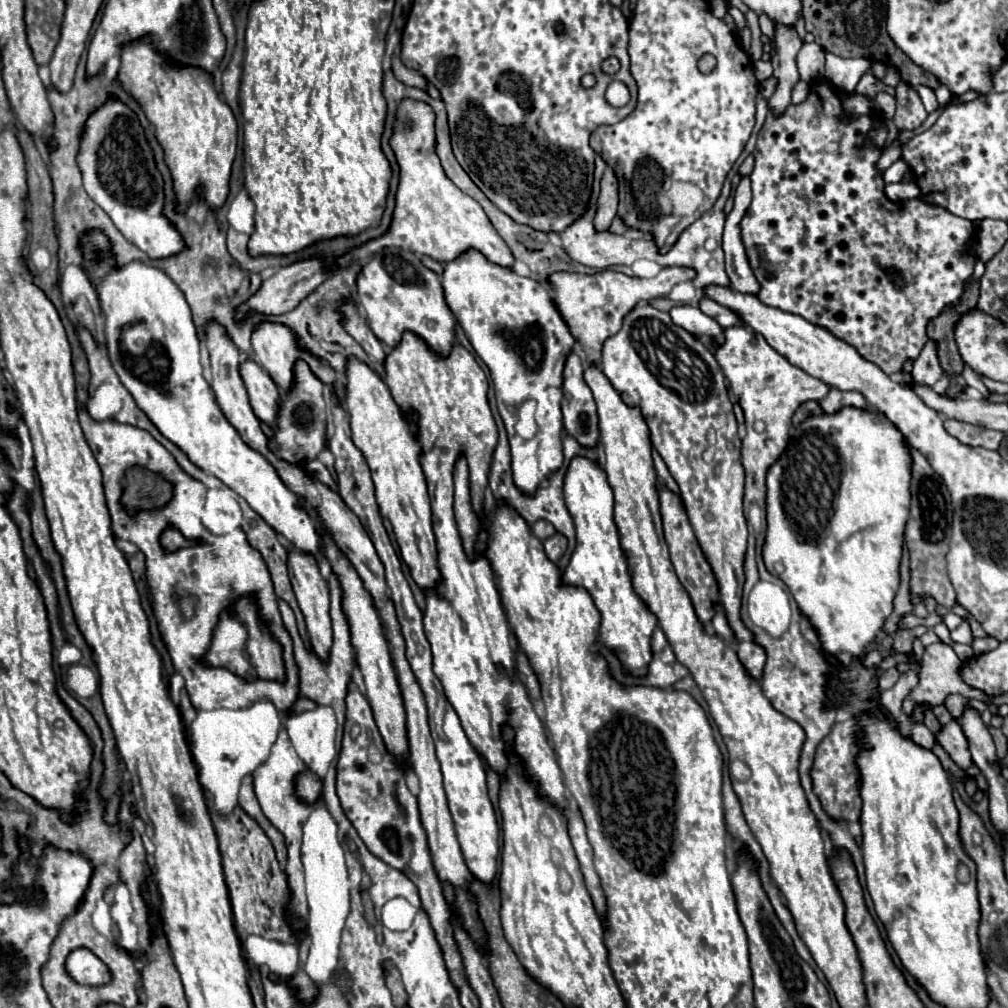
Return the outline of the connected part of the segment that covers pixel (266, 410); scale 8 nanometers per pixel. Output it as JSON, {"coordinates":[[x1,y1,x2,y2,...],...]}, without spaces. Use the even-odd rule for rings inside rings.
{"coordinates":[[245,358,239,364,241,380,247,388,249,404,259,420,263,420,269,426,275,426,275,406,279,402,279,390,271,376,251,358]]}

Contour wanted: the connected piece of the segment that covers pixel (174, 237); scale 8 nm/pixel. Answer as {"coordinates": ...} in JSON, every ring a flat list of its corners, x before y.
{"coordinates":[[111,96,105,104,101,104,89,118,79,136,79,152,77,152,77,166,83,176,83,186,93,202,97,202,119,228,119,232,133,242,139,250,143,250,153,260,167,260,181,254,187,244,179,230,163,216,165,204,165,190,163,190,163,176,155,166,153,150,145,138,145,130,137,118,137,114,125,106,117,96]]}

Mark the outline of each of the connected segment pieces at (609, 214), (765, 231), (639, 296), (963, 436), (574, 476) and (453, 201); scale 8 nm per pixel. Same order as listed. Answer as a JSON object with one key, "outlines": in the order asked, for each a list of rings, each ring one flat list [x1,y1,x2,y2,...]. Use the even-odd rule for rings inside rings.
{"outlines":[[[609,168,601,180,601,194,599,194,599,210,595,214,595,228,605,230,617,214,619,204,619,180,615,172]],[[813,92,803,100,801,104,789,104,783,114,775,116,773,110,769,110,767,120,763,128,759,130,757,136,757,148,755,148,755,168,751,172,751,182,753,182,753,200,751,206,747,208,743,220,739,222,741,228,741,240,749,258,749,266,755,274,755,278,761,284,761,290,757,298,773,308,779,308,783,312,799,314,807,322,823,326,831,330,837,338,843,338,845,342,851,342,863,354,863,358,875,362,877,366,883,366,883,372,893,376,903,368,903,362,907,358,917,358,919,350,923,348,923,342,927,342,927,322,935,318,945,306,959,302,965,280,973,274,975,266,975,256,969,252,971,240,973,240,973,228,971,222,965,218,959,218,951,214,949,210,943,210,935,204,929,204,921,198,913,198,909,202,893,202,885,196,885,182,883,174,877,170,877,160,881,156,881,148,871,144,867,134,881,124,881,116,861,116,861,118,849,118,843,114,843,100,847,94,837,94,835,92]],[[661,268,655,278,635,278,613,270,603,270,597,274,571,274,571,272,553,272,547,280,553,290,553,302,559,314,563,316,569,332,581,346,589,366,599,364,603,342,609,336,615,336,623,324,623,318,641,302,667,296,675,284,687,282,695,276,695,270,687,268]],[[945,420,945,422,947,422,947,432,969,446,981,446,987,450,997,450,999,442,1003,440,1003,432,997,432,997,430,973,426,973,424,967,424,961,420]],[[575,456,563,478,563,492,565,484,565,504,569,504,567,510,577,528,577,548,563,572,563,582,583,586,593,596,595,606,601,612,601,642,617,652,623,666,627,666,631,674,643,676,647,672,647,664,651,662,651,634,657,626,657,618,633,590,627,556,621,548,619,532,613,520,613,494,607,476,597,462]],[[403,98,399,102,395,110,395,126,393,126,389,146,399,164,399,186,395,194,395,210,393,210,391,226,383,236,369,240,359,248,349,250,345,256,339,256,337,264,341,268,351,266,353,260,367,262,371,254,387,246,397,246,397,248,407,246,409,250,431,256,437,262,455,260,461,252,475,248,499,266,513,264,511,250,507,250,507,244,503,242,503,238,499,238,497,230,491,226,479,202,463,194,447,178,439,162,439,156,435,152,435,146,437,146,435,112,429,104,413,98]]]}

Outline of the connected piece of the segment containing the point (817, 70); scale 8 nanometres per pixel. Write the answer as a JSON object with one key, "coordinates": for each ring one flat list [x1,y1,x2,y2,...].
{"coordinates":[[805,44,797,54,797,68,803,82,813,82,825,74,825,52,819,44]]}

